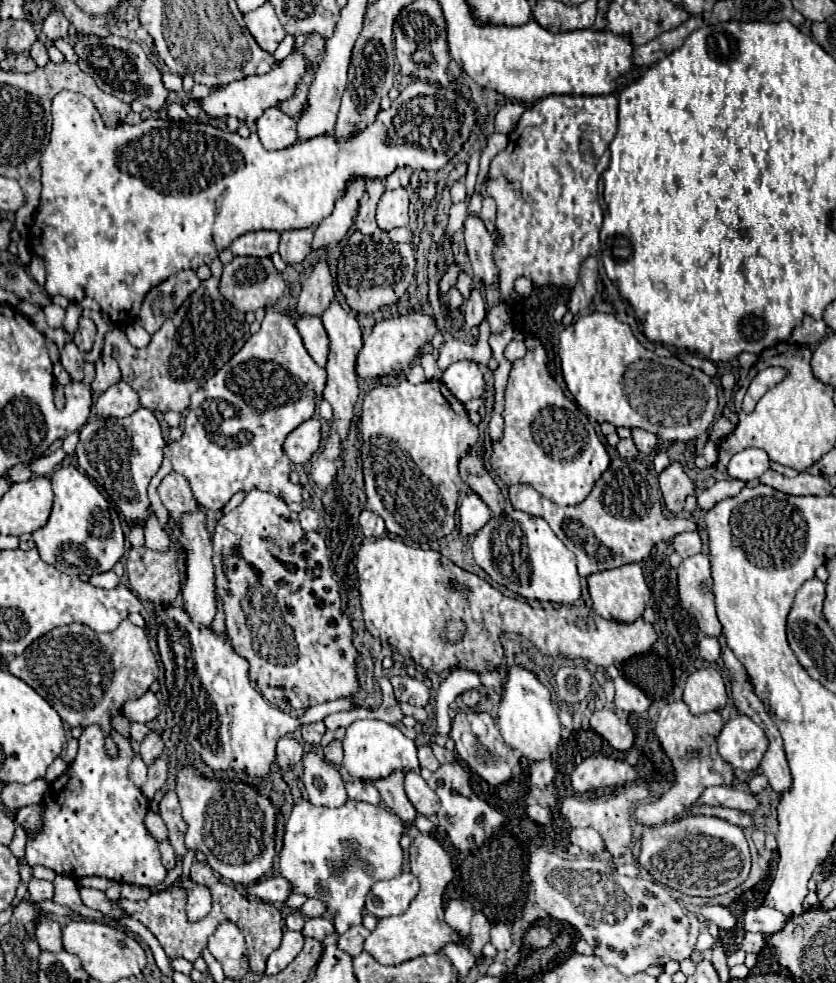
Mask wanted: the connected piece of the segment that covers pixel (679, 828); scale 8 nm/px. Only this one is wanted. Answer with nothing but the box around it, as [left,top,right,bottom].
[638,816,750,898]

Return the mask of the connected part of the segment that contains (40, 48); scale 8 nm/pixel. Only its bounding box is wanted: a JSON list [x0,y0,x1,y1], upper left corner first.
[30,40,50,66]

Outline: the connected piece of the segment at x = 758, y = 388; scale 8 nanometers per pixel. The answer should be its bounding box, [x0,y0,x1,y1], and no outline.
[742,370,778,412]

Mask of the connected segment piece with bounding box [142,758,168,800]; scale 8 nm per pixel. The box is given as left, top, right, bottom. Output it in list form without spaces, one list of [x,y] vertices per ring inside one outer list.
[[[158,758],[150,768],[148,768],[148,780],[146,784],[142,786],[142,794],[152,800],[154,794],[166,784],[166,774],[168,774],[168,768],[166,768],[166,762],[162,758]]]

